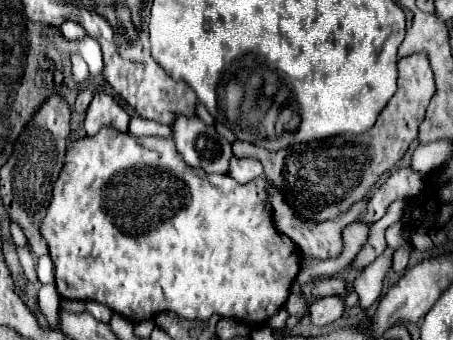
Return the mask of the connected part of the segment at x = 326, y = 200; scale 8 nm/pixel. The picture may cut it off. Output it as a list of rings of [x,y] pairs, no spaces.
[[[420,52],[400,58],[398,72],[396,94],[366,134],[358,134],[354,138],[334,136],[308,144],[296,144],[278,152],[268,152],[250,142],[236,140],[232,142],[232,152],[236,156],[258,158],[264,166],[264,178],[284,194],[284,200],[300,214],[300,218],[314,222],[330,220],[340,212],[346,212],[354,202],[364,200],[386,170],[394,168],[396,162],[406,154],[410,142],[418,134],[418,126],[424,120],[428,102],[436,92],[428,56]]]

